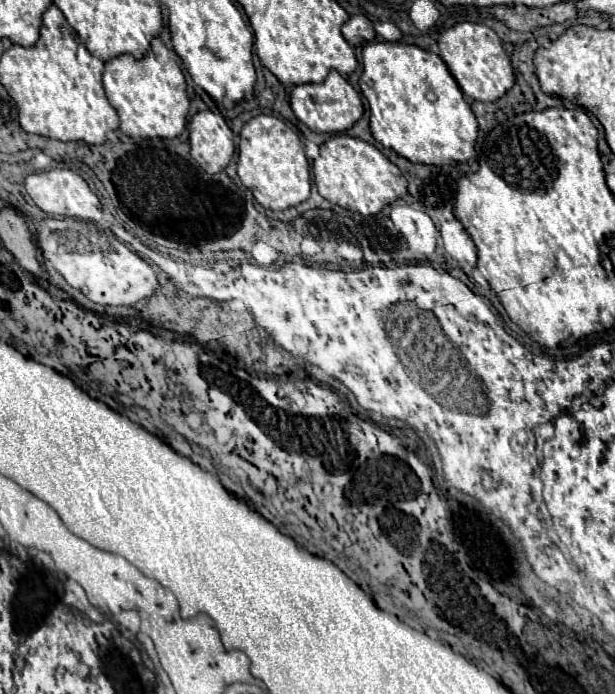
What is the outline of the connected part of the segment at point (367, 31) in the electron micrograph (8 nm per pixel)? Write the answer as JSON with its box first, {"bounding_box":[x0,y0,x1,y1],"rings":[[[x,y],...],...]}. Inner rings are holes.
{"bounding_box":[342,15,376,45],"rings":[[[354,15],[350,17],[348,23],[344,23],[342,27],[342,33],[346,37],[346,41],[350,45],[366,45],[366,43],[372,43],[376,39],[376,33],[374,33],[374,27],[372,23],[364,17],[364,15]]]}

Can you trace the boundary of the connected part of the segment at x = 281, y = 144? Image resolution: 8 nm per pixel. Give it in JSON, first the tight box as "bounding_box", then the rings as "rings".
{"bounding_box":[238,115,310,211],"rings":[[[258,115],[244,125],[238,149],[238,177],[264,209],[284,211],[310,197],[310,165],[292,126],[273,115]]]}

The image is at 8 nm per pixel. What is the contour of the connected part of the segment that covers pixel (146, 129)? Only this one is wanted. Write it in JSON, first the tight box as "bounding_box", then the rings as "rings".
{"bounding_box":[104,37,190,139],"rings":[[[156,37],[152,39],[152,49],[142,59],[120,55],[106,63],[104,91],[110,105],[120,115],[122,133],[128,137],[176,139],[186,129],[190,101],[186,95],[184,73],[174,57],[176,55]]]}

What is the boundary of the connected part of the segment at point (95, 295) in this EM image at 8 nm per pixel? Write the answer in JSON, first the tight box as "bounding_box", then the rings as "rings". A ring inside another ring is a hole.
{"bounding_box":[36,217,158,305],"rings":[[[46,217],[38,223],[36,235],[44,259],[54,265],[70,287],[82,291],[98,305],[134,305],[158,289],[154,269],[124,243],[120,243],[112,231],[102,229],[92,221]]]}

